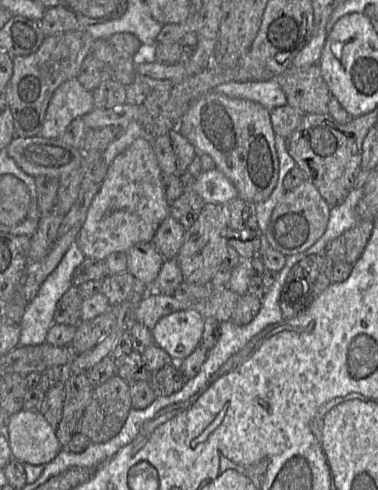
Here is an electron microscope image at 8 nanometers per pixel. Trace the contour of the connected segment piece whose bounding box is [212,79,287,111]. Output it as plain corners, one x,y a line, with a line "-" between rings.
279,79
251,82
228,82
212,89
212,92
231,98
250,100
262,105
268,111
287,105
287,98

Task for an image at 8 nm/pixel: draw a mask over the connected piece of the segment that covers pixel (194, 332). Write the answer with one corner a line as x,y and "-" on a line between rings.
195,310
173,312
152,329
153,343
167,352
172,362
180,362
200,346
204,323
204,317

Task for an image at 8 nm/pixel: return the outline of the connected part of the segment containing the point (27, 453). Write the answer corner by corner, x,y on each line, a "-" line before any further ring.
22,409
7,418
4,430
12,459
31,465
50,463
62,450
52,427
37,411

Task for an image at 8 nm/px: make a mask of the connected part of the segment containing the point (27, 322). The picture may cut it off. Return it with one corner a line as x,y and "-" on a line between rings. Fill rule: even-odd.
75,240
69,246
57,267
47,276
41,284
37,295
28,304
20,323
20,345
32,346
46,343
49,329
54,323
54,313
61,297
73,285
72,276
74,270
84,261
86,256
83,254
77,241

